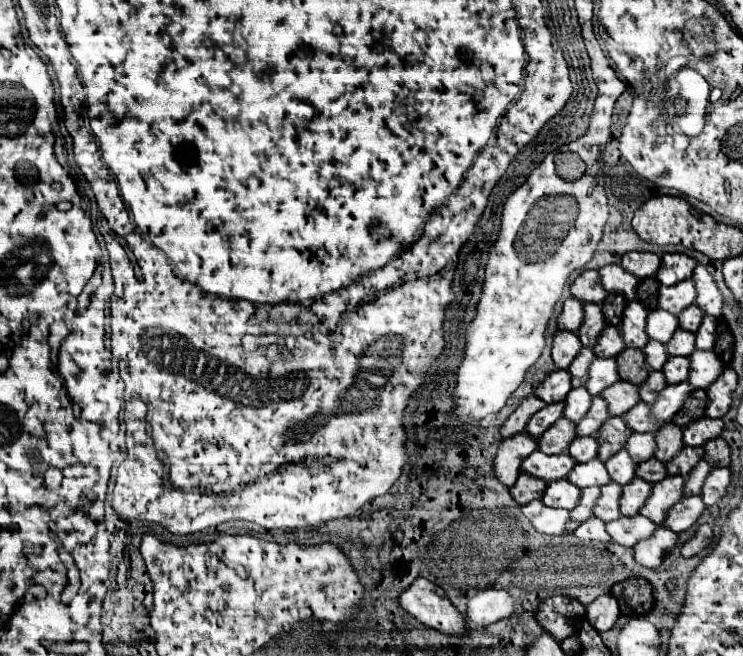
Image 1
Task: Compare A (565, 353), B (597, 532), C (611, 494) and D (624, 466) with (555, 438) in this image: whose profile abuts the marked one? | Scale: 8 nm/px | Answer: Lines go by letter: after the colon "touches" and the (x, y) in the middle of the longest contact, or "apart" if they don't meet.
A: apart
B: apart
C: apart
D: apart

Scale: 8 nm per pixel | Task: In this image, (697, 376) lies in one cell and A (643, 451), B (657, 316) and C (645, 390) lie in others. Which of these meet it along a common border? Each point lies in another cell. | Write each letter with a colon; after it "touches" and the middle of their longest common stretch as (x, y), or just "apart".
A: apart
B: apart
C: apart

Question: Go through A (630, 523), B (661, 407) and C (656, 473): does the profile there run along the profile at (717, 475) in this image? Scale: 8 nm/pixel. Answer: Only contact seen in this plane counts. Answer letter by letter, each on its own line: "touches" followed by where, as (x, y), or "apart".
A: apart
B: apart
C: apart

